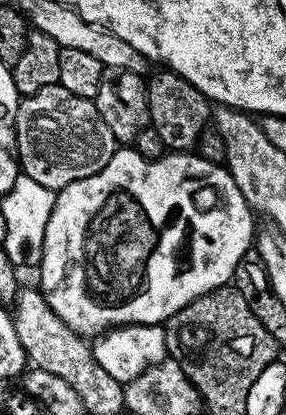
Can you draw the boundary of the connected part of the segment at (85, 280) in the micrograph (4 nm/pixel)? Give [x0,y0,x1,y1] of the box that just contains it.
[37,148,256,336]

